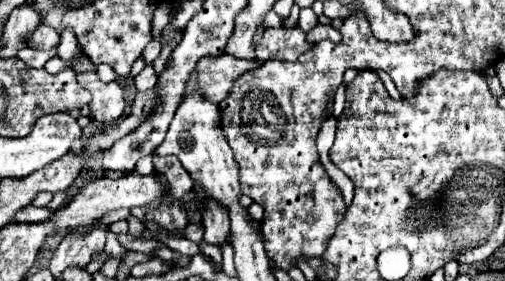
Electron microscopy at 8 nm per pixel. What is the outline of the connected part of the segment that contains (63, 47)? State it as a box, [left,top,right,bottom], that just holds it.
[57,28,77,60]

